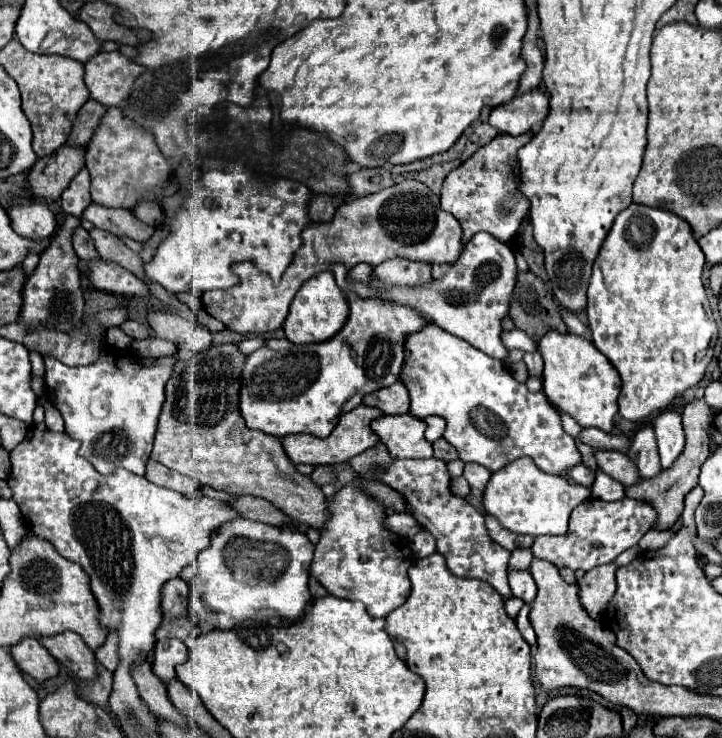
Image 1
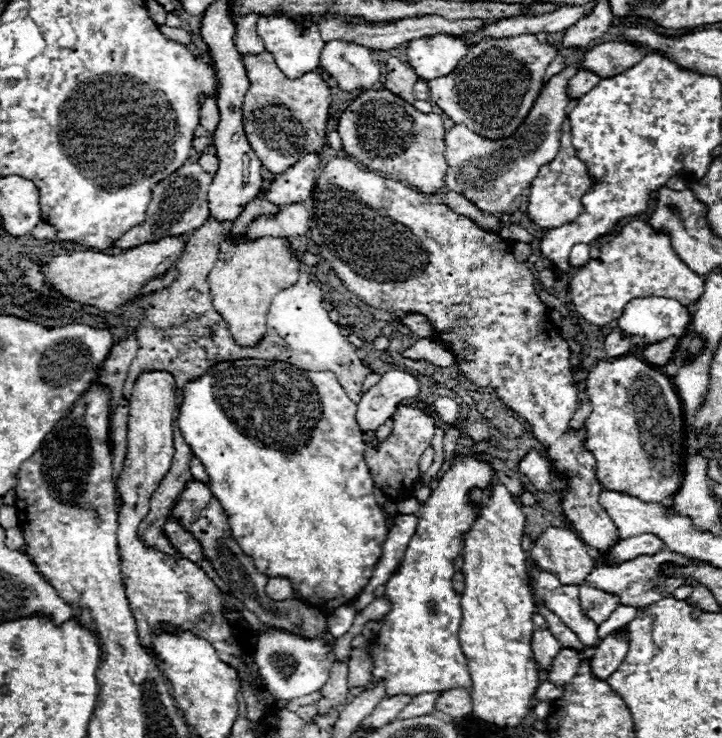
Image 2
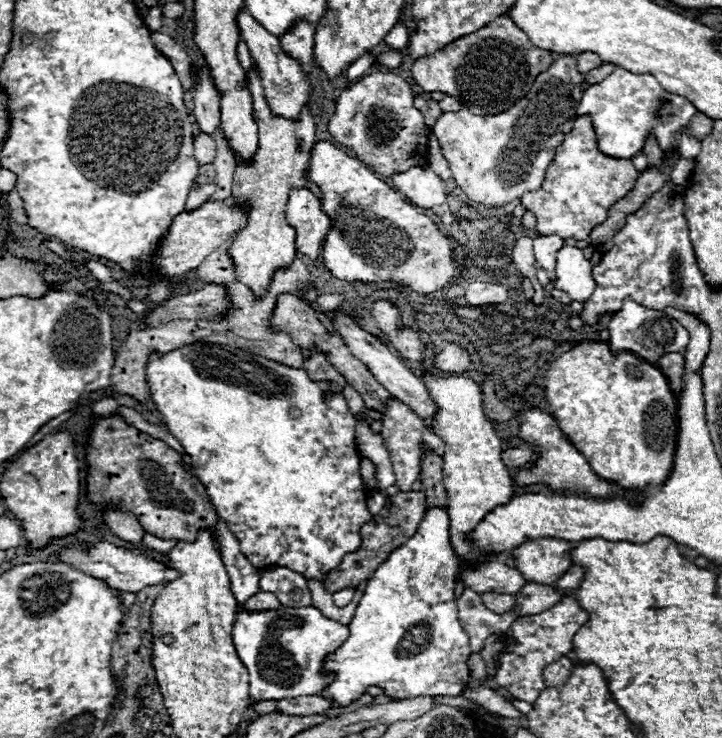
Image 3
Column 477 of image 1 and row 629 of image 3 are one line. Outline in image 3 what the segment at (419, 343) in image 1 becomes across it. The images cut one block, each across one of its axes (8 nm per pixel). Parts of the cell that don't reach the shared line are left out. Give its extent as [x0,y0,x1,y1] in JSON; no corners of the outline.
[322,508,470,706]

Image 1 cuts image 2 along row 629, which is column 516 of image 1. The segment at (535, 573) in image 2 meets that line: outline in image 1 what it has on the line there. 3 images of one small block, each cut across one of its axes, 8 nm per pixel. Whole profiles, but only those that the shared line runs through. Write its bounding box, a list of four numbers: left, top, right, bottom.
[508,570,536,604]

